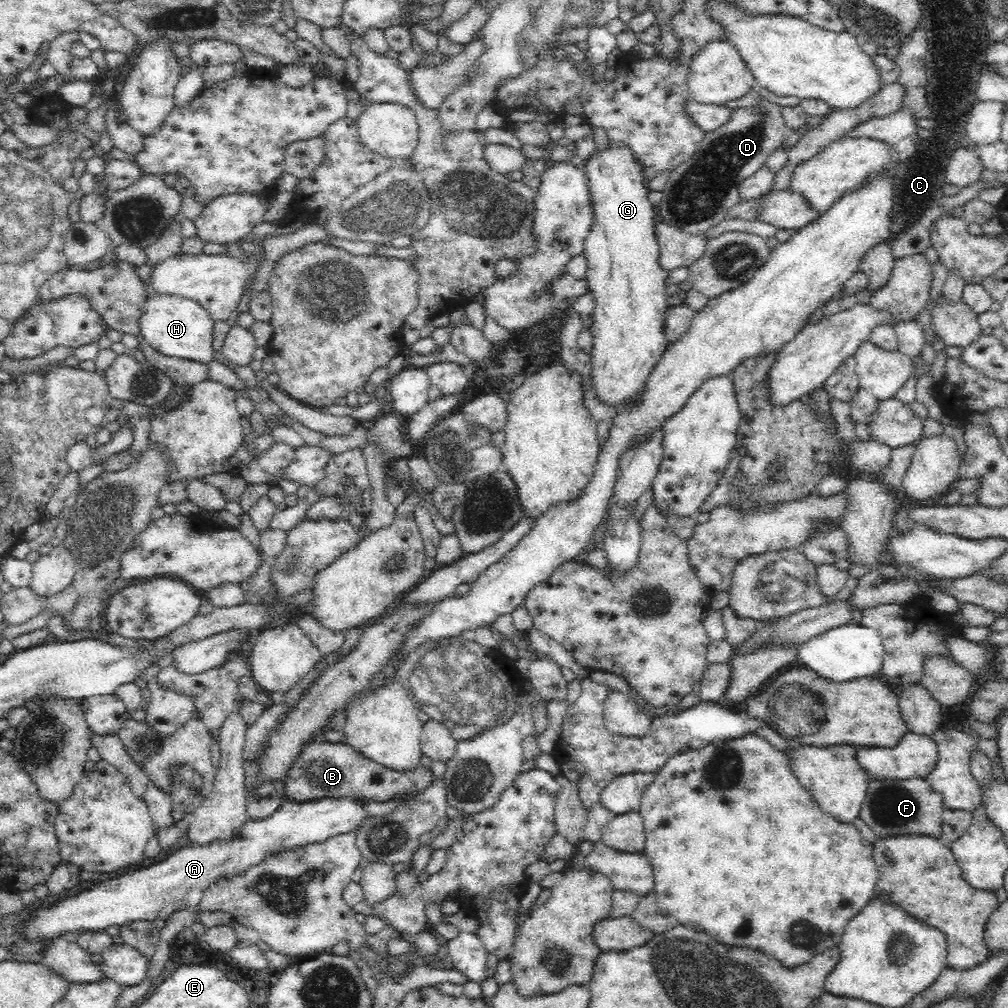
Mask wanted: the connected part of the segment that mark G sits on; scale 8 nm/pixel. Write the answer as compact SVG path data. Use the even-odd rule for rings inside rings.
M606 144L586 158L583 171L587 178L589 201L592 205L592 228L583 242L583 255L588 268L586 275L589 289L595 300L590 332L593 338L592 383L602 399L622 407L623 402L646 385L646 380L669 346L664 334L665 314L669 308L666 300L666 276L669 270L660 265L660 251L656 240L654 205L648 201L650 189L644 183L640 160L627 144Z

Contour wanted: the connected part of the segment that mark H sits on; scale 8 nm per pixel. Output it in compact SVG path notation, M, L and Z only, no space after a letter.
M176 296L146 298L140 318L142 335L154 349L175 359L182 358L206 366L214 359L212 342L216 323L212 313L200 306L200 303Z

